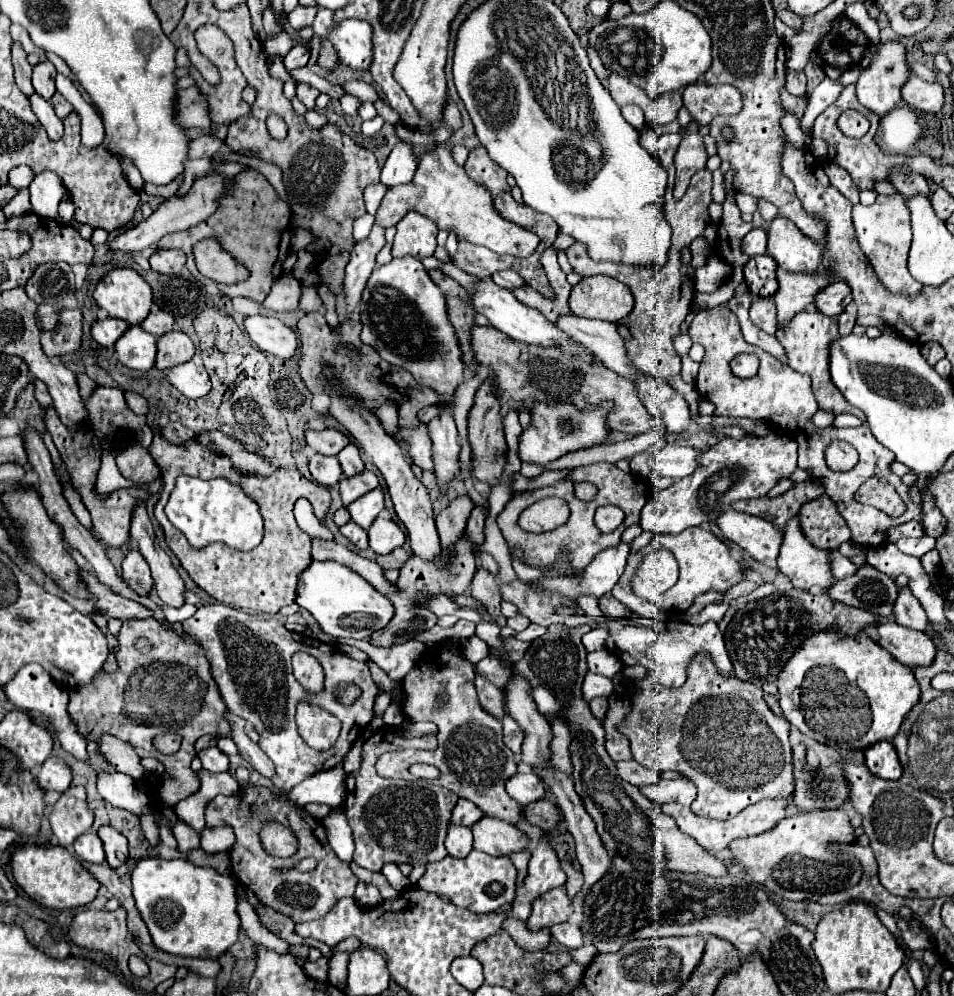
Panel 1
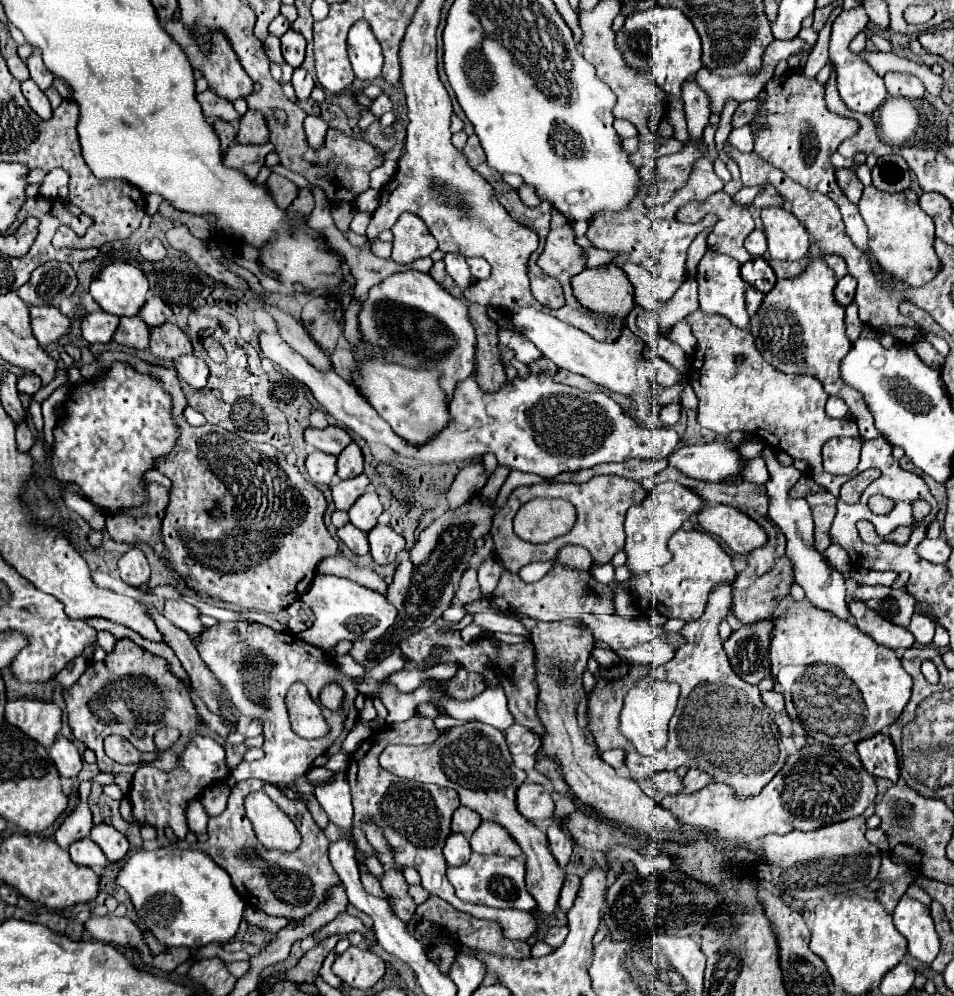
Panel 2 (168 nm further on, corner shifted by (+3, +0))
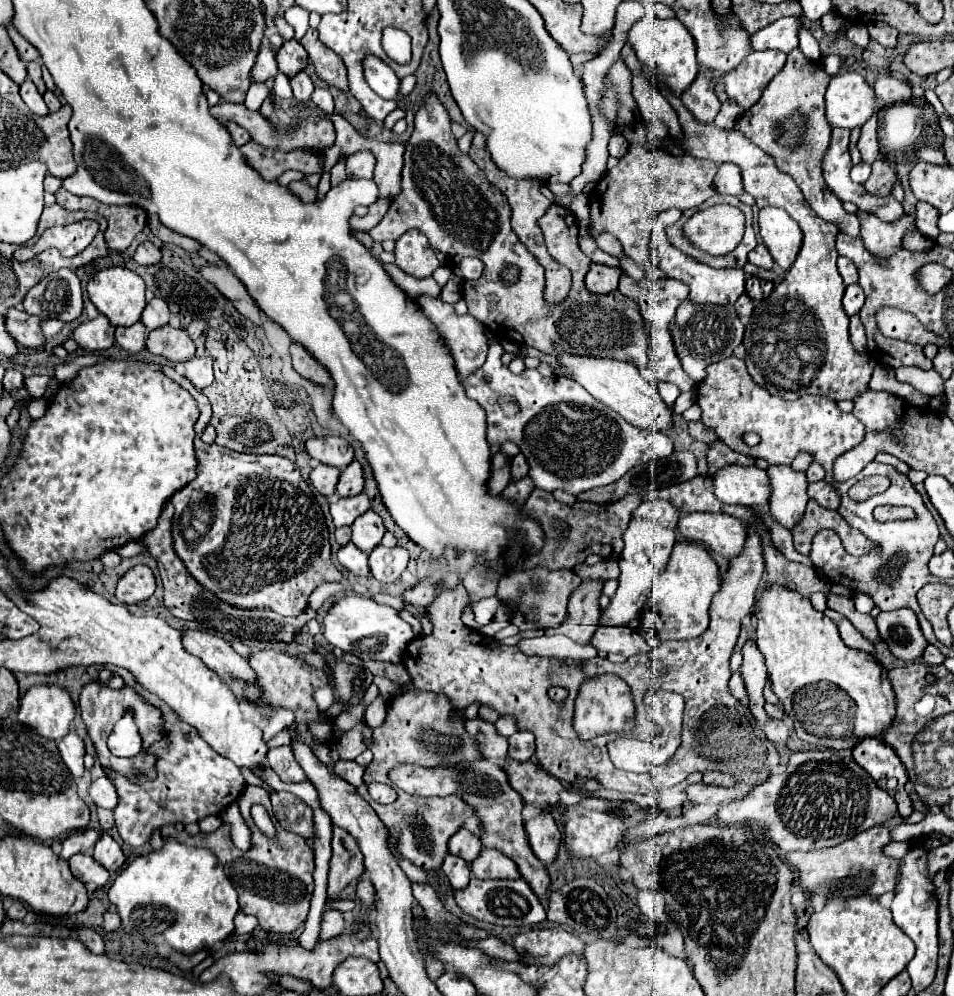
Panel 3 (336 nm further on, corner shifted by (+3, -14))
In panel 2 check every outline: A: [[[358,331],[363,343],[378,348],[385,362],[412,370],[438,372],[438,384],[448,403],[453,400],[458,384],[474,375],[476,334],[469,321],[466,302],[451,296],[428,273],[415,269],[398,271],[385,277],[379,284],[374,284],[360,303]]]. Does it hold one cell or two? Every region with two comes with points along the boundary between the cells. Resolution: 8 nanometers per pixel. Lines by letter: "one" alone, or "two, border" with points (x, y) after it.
A: one

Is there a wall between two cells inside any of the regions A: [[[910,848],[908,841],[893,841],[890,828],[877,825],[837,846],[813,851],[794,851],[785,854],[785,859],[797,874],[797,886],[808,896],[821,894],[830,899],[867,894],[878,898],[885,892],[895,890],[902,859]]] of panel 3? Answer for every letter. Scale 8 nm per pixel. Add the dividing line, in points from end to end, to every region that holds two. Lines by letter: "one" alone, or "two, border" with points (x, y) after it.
A: two, border (893, 841), (882, 850), (890, 857), (901, 861)

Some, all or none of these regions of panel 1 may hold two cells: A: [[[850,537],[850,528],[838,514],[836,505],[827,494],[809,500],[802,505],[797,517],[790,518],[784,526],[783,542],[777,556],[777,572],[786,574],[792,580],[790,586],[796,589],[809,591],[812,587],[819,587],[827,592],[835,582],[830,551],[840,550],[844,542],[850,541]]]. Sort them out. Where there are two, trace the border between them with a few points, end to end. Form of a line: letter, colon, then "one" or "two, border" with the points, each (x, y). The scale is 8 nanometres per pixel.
A: two, border (797, 516), (805, 536), (818, 547), (829, 551)

